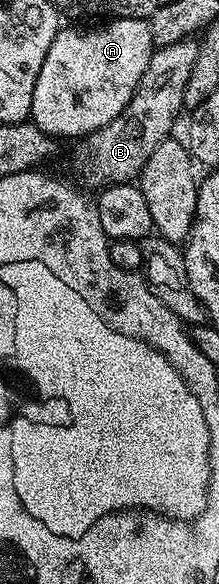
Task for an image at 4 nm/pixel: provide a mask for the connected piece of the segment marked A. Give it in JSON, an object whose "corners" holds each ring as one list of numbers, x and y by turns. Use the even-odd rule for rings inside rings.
{"corners":[[111,18,104,22,107,22,104,26,95,26,92,30,67,30,67,28,61,28,56,32,53,44,49,44,49,52,45,56,45,64,41,64,41,72,37,76,37,84,33,88,33,104,31,105,30,121,41,127,46,134,52,135,56,139,71,138,70,140,78,140,93,133,94,130,100,130,105,124,109,124,123,111,125,104,129,104,133,92,139,86,141,76,145,76,145,68,149,64,153,49,150,25,141,18]]}

